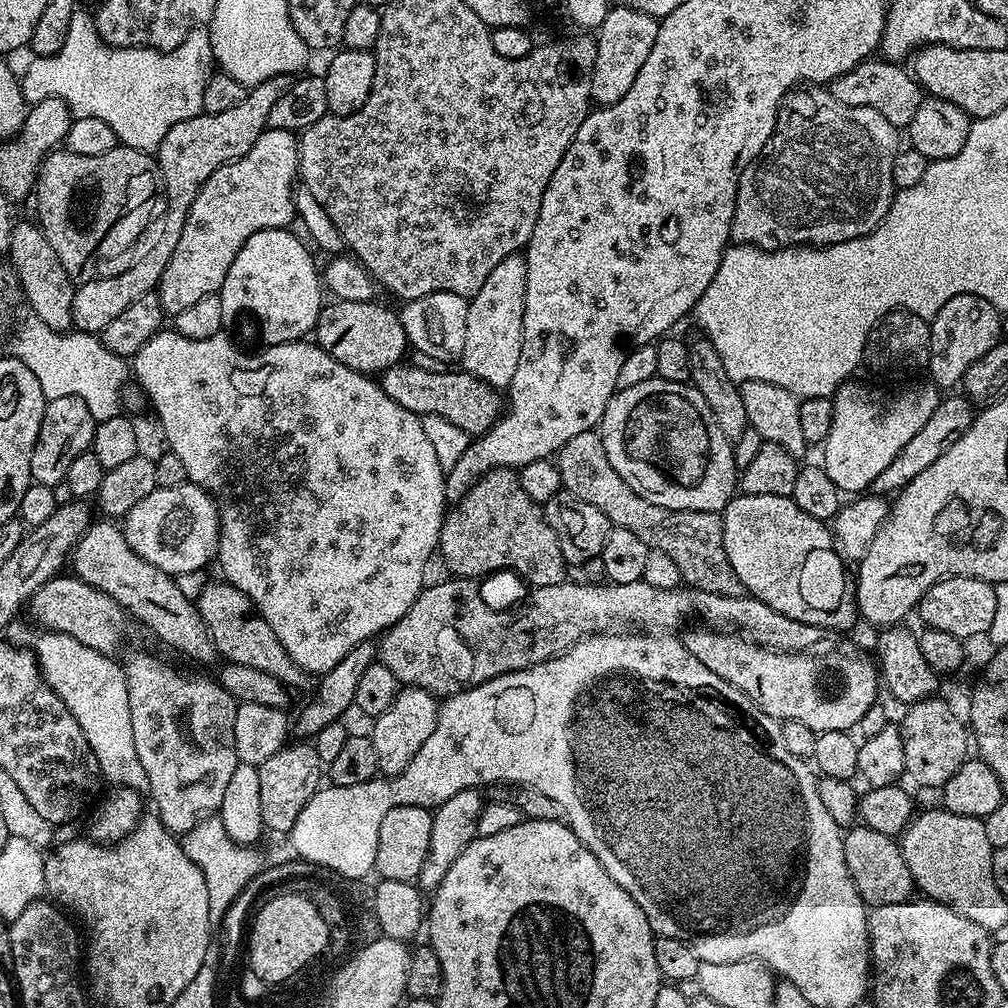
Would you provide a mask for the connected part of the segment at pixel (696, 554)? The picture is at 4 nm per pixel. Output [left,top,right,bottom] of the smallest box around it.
[554,430,745,598]

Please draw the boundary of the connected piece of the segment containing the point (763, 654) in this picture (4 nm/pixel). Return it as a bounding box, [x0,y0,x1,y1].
[682,626,878,734]

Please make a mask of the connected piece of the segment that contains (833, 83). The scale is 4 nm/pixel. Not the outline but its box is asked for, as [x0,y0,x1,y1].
[826,58,922,130]

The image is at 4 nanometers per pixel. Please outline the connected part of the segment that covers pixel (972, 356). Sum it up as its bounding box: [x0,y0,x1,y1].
[926,294,1001,390]

